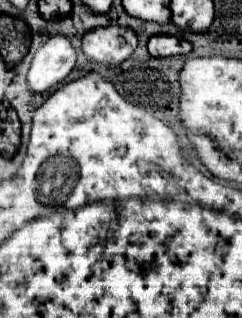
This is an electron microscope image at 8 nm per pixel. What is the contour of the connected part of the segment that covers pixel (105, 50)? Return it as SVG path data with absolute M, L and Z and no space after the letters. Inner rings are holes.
M101 26L93 28L83 36L83 52L93 62L119 64L131 56L137 48L137 34L125 26ZM119 38L125 42L121 44Z

